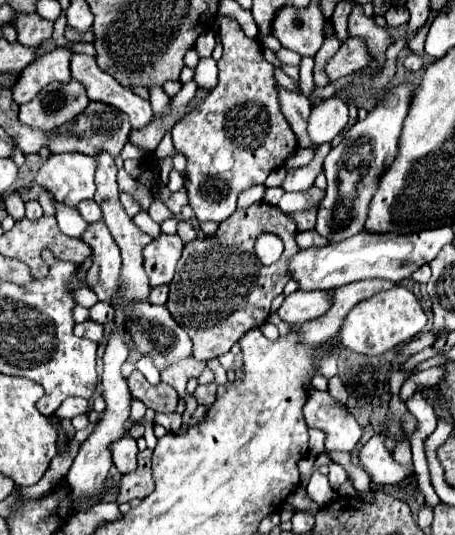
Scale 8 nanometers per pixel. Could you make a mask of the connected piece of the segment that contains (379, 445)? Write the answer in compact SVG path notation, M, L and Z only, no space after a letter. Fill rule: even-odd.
M374 434L358 452L360 464L368 474L372 474L374 484L386 484L386 482L406 482L412 474L412 466L400 464L394 460L392 452L384 448L384 436Z

